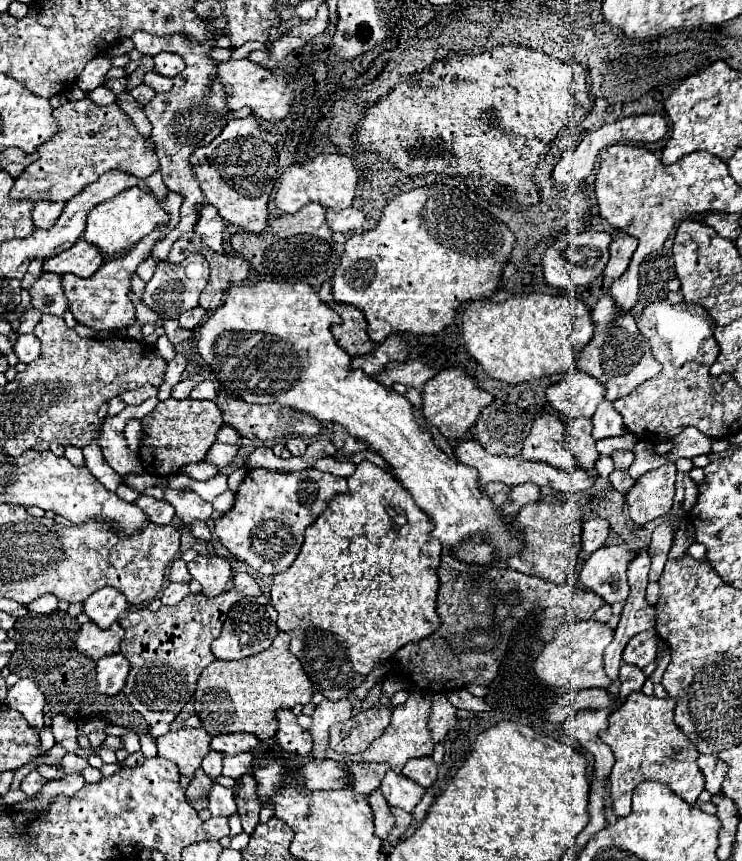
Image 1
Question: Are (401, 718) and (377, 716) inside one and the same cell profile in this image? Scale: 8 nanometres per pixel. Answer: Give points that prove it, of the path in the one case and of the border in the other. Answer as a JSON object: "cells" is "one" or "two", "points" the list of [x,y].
{"cells":"two","points":[[346,757],[356,756],[367,751],[369,744],[372,744],[378,737],[384,734],[384,731],[390,726],[394,707]]}

